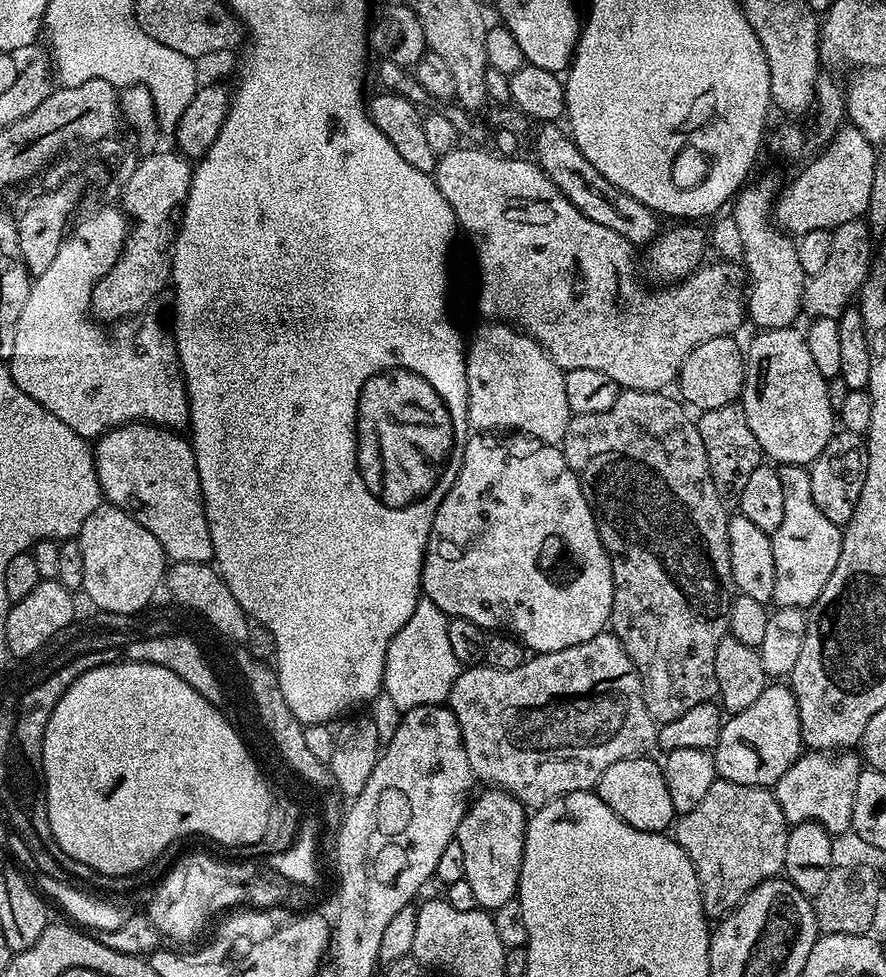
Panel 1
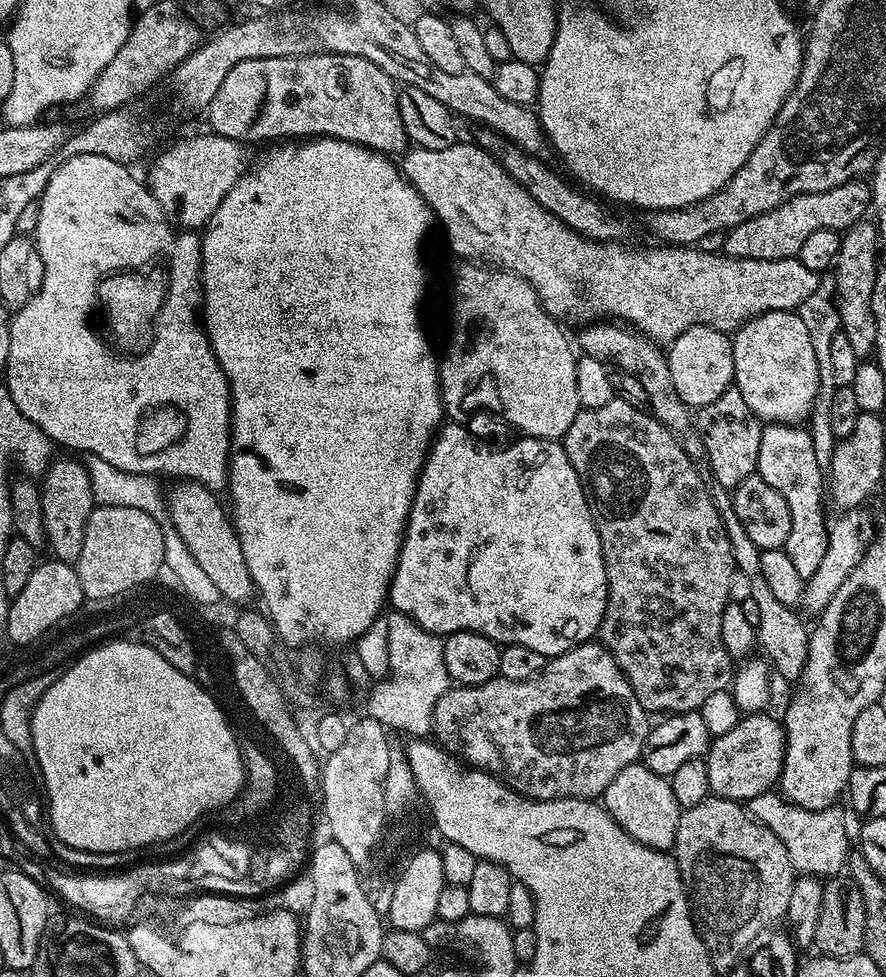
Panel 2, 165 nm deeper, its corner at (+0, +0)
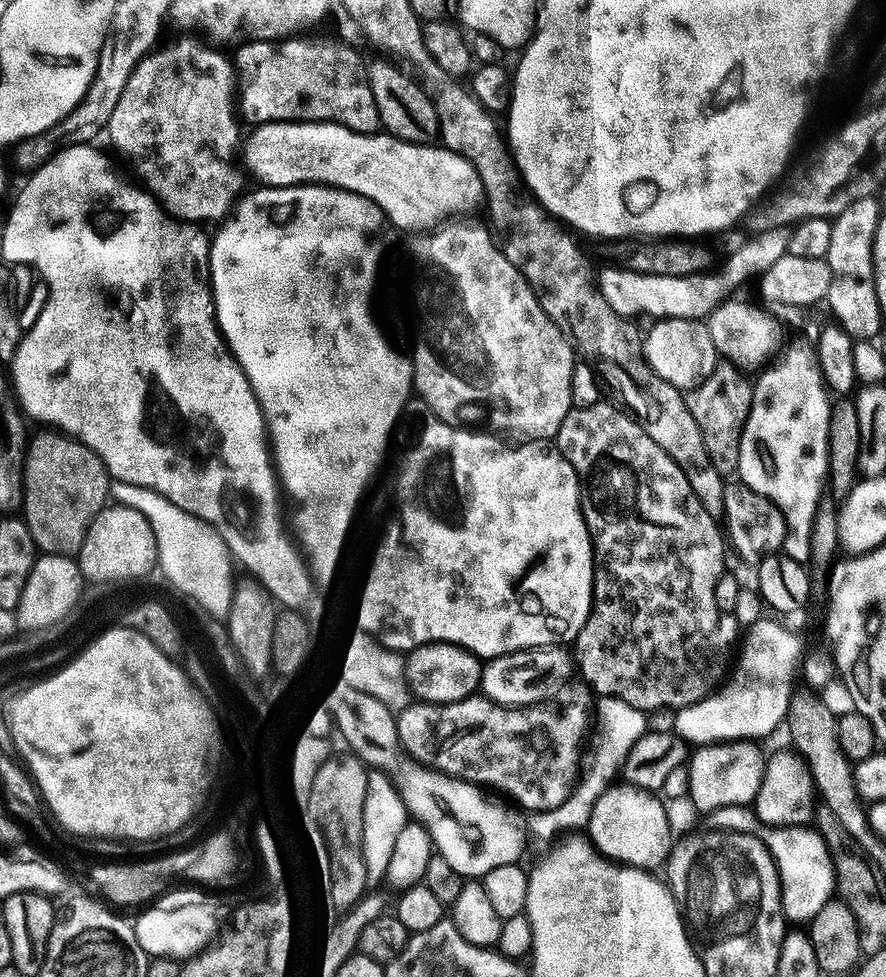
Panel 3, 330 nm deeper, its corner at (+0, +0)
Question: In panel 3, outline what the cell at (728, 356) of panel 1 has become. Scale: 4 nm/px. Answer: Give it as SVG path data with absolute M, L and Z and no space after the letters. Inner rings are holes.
M660 318L644 336L644 357L654 372L670 386L681 390L697 388L710 378L722 357L704 320L669 320Z

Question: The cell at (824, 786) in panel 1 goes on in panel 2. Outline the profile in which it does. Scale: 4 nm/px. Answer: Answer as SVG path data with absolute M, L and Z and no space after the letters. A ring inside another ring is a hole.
M772 790L756 795L755 798L747 801L746 807L753 819L766 825L782 842L797 873L832 878L843 871L850 849L848 849L846 824L837 807L833 806L822 811L802 810L789 804L779 793Z

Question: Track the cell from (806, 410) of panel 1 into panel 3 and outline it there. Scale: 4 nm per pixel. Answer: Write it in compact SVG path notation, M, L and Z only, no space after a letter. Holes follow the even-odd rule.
M736 299L725 300L706 317L711 337L714 338L721 357L727 358L745 370L763 369L769 361L781 355L786 344L786 341L784 342L785 325L778 317L772 315L767 307L759 308L756 304L747 304L744 300Z

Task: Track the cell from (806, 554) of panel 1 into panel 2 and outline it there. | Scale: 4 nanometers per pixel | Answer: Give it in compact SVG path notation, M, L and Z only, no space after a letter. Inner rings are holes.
M768 424L762 427L762 446L758 446L756 472L786 498L790 506L790 538L784 543L784 553L794 562L794 570L807 581L821 565L826 554L829 521L824 521L826 504L826 472L814 454L814 442L807 427L794 424Z

